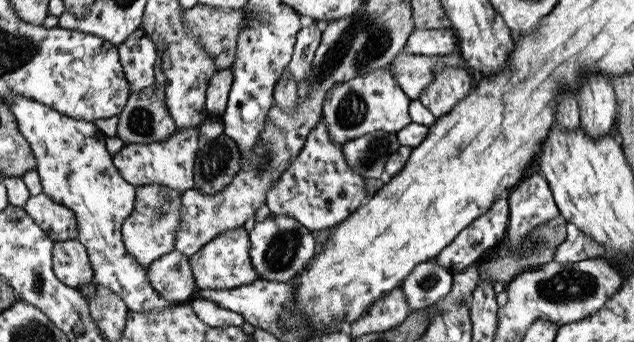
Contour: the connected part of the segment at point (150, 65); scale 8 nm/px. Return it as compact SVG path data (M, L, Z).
M142 27L132 33L124 41L124 45L118 47L118 51L132 93L138 93L140 89L156 81L156 47L152 45L152 39L148 37L148 33L144 33Z

